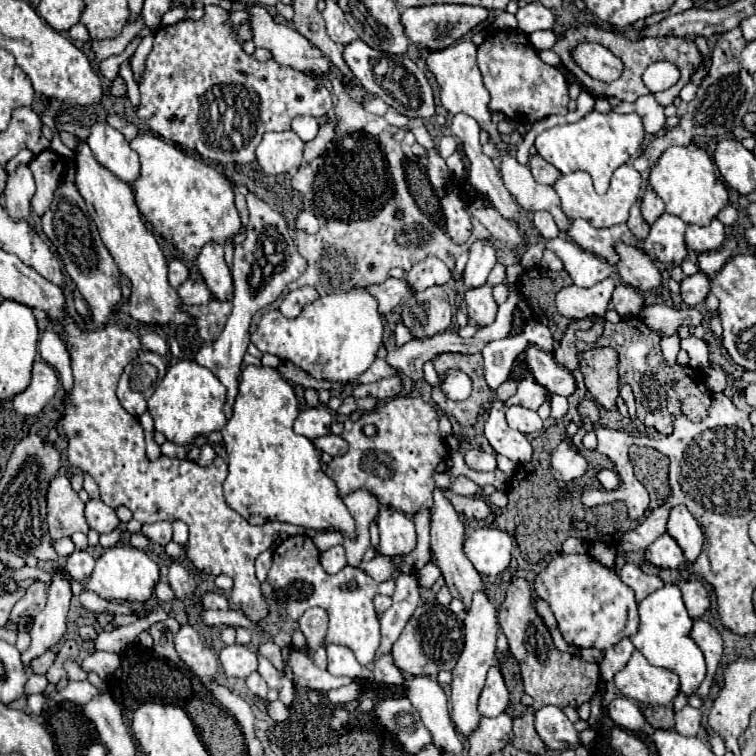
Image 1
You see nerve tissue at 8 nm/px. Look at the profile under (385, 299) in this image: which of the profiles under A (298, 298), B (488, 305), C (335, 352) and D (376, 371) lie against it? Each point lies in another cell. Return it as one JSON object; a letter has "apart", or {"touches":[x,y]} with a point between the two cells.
{"A":"apart","B":"apart","C":{"touches":[375,301]},"D":"apart"}

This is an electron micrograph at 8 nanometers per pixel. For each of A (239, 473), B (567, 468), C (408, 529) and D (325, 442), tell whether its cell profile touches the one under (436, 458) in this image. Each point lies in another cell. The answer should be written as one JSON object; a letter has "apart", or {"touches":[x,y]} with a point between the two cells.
{"A":{"touches":[334,482]},"B":"apart","C":{"touches":[396,509]},"D":{"touches":[346,449]}}

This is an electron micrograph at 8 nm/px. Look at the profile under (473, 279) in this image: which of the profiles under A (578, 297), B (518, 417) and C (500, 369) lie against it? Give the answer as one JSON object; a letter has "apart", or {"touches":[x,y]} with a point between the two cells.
{"A":"apart","B":"apart","C":"apart"}

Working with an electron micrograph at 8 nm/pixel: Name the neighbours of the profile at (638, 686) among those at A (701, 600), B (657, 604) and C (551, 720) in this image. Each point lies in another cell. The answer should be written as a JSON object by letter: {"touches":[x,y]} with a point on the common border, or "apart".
{"A":"apart","B":{"touches":[660,666]},"C":"apart"}

